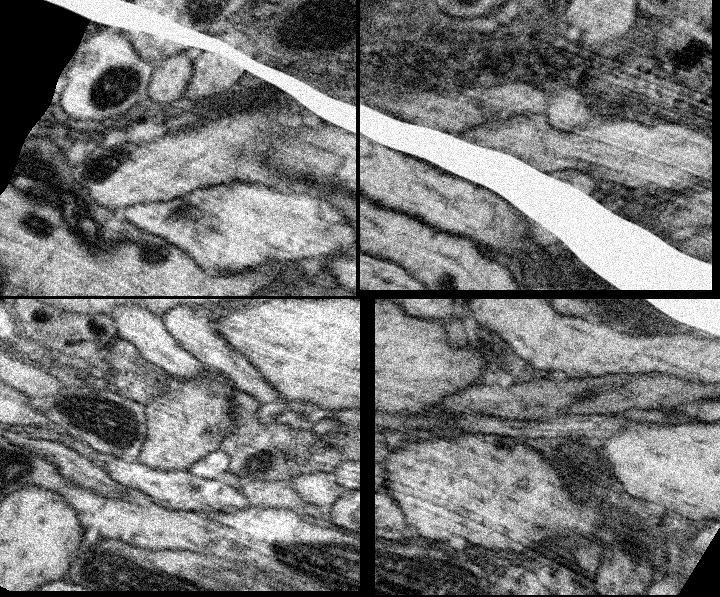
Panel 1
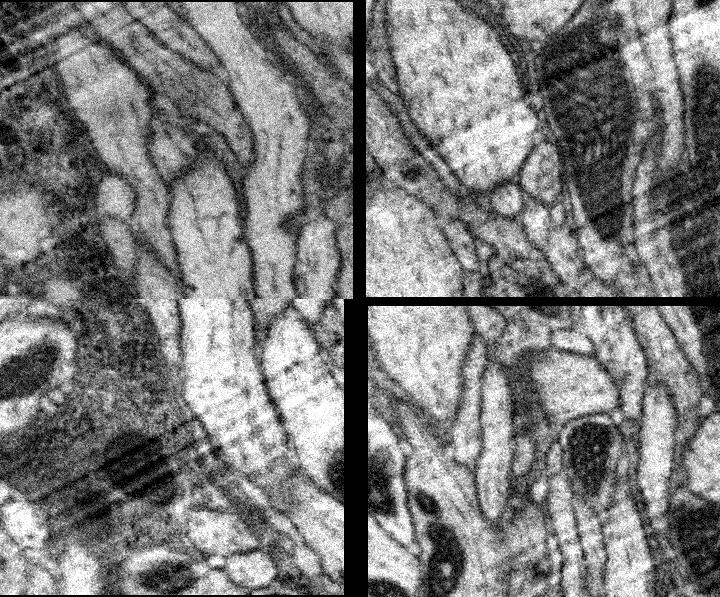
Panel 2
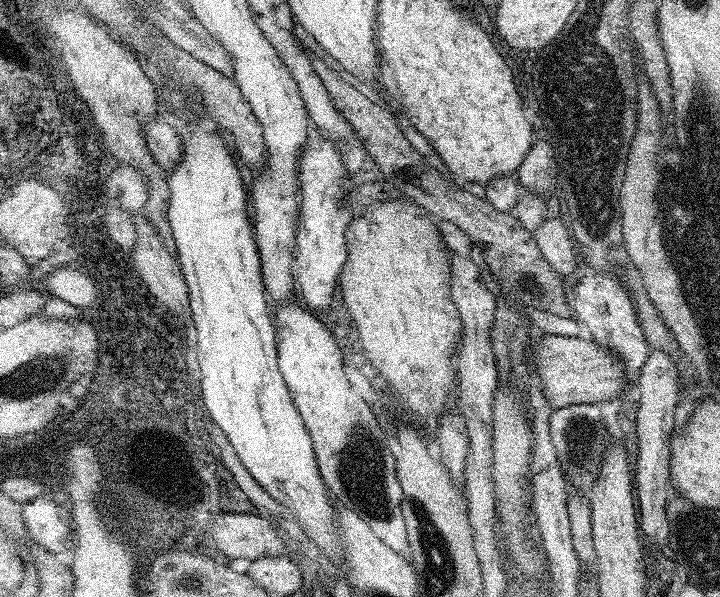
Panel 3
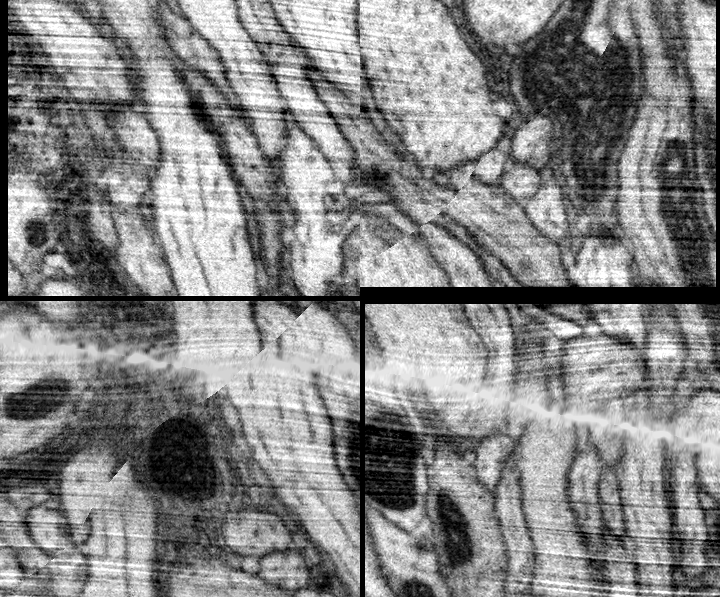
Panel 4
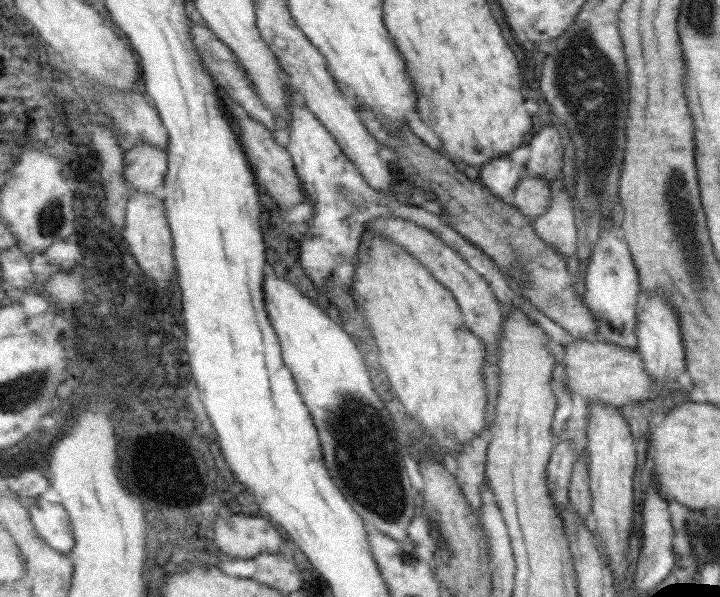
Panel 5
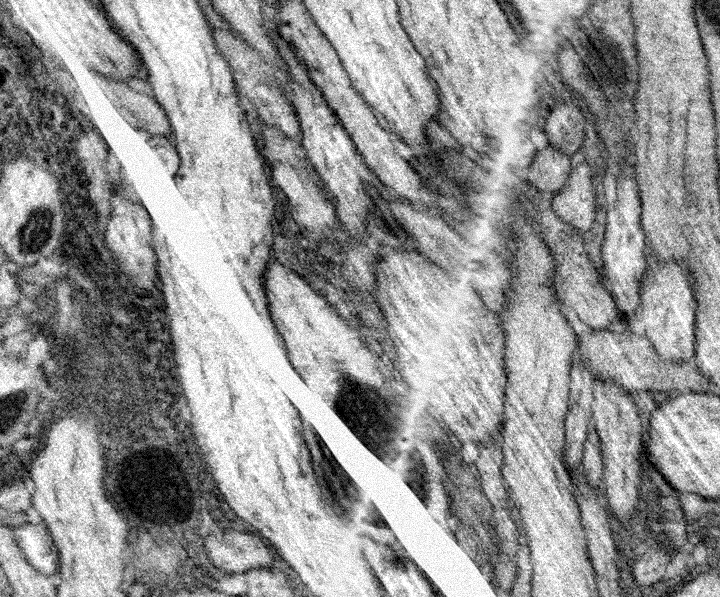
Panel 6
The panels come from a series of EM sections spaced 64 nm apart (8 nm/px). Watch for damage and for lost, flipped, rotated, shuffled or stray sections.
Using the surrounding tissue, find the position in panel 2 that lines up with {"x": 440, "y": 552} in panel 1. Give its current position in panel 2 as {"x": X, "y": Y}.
{"x": 542, "y": 107}

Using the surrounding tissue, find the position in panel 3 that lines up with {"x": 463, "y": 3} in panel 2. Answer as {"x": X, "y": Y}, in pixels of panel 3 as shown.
{"x": 458, "y": 21}

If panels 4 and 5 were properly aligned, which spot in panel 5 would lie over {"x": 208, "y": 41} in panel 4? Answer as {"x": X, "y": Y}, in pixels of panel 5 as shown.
{"x": 222, "y": 44}

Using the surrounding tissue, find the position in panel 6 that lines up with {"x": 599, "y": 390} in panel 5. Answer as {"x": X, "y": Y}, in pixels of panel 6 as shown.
{"x": 606, "y": 378}

